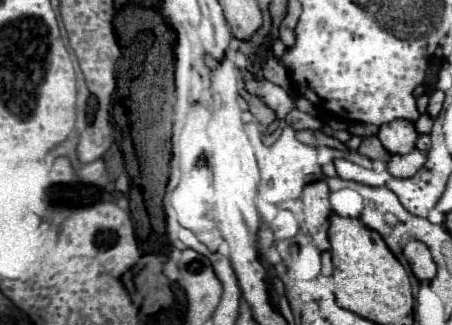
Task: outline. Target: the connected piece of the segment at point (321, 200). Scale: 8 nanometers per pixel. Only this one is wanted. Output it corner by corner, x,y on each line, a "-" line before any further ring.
324,179
312,181
304,187
302,191
302,203
304,203
304,217
306,217
306,227
314,239
314,243
318,245
318,249
326,251
330,249
330,241
328,241
328,227
330,227
330,215
332,215
332,207
328,201
328,185

